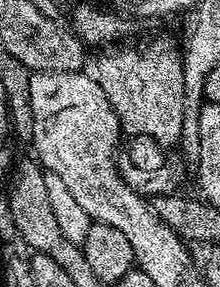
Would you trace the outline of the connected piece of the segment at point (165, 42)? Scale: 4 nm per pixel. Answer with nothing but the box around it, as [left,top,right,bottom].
[95,37,184,147]

